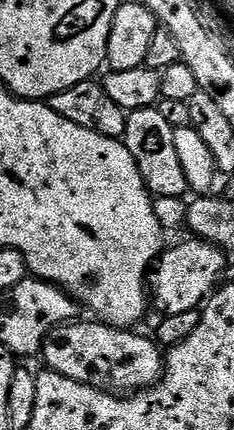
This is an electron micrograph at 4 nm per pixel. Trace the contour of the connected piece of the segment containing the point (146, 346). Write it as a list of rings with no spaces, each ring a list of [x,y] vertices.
[[[100,321],[81,322],[64,323],[45,338],[39,355],[45,358],[48,370],[114,393],[136,393],[161,380],[163,351],[150,336],[149,340],[145,335],[136,335],[136,330],[111,327]]]

